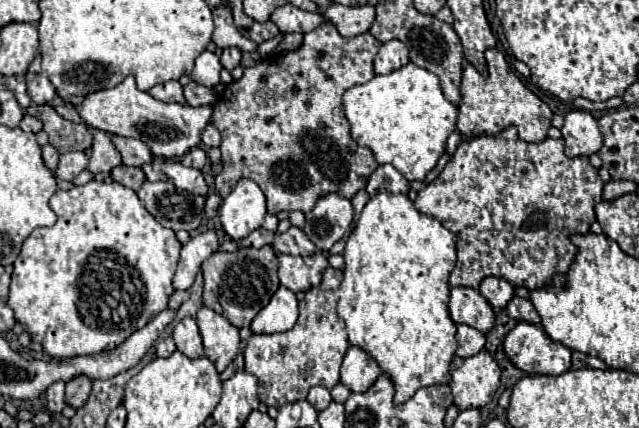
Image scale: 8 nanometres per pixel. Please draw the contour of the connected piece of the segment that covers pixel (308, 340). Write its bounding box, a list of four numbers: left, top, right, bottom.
[244,269,350,409]

